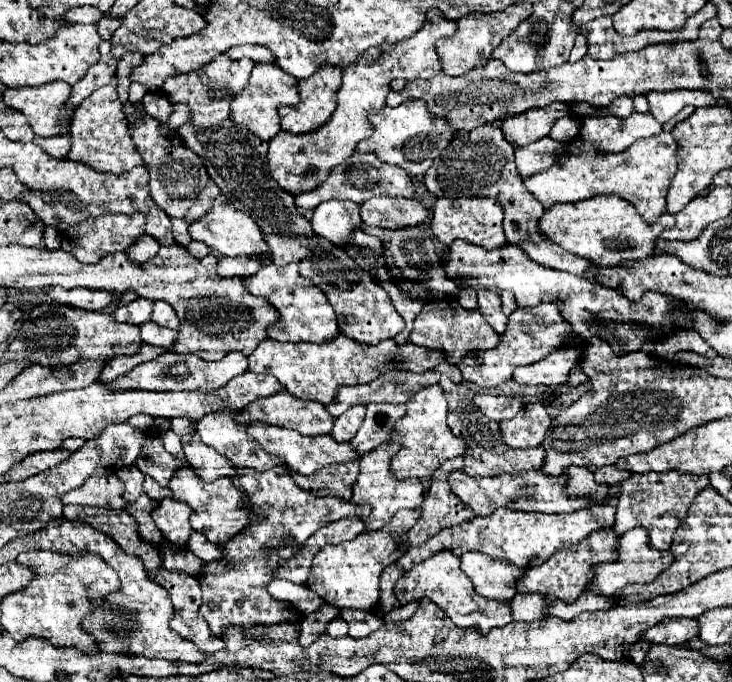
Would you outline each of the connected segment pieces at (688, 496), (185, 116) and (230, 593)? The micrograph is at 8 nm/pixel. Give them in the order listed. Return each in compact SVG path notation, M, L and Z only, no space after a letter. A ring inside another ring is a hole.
M670 471L665 475L643 475L643 473L633 473L627 481L621 483L621 493L619 493L619 503L617 503L617 519L615 519L615 533L621 537L633 527L645 527L649 535L649 545L653 549L669 549L675 529L687 517L687 509L693 501L693 497L709 485L707 475L691 475L691 473L680 473Z
M173 105L173 115L169 119L169 127L171 129L177 129L179 125L191 121L191 115L189 115L189 109L185 105Z
M283 465L267 471L235 467L235 475L229 479L239 489L243 489L255 519L247 529L239 531L239 535L219 545L223 559L203 563L203 573L197 577L203 591L199 613L203 613L203 619L209 623L217 637L221 637L223 631L231 625L249 629L251 625L297 621L297 609L289 601L275 601L267 591L267 585L273 581L277 569L285 565L295 553L299 553L307 539L323 525L345 517L363 517L371 511L363 505L351 505L335 497L315 497L313 493L299 489L293 481L293 475Z

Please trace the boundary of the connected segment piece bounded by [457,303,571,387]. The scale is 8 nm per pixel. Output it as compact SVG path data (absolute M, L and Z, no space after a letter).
M549 303L533 307L533 309L517 309L513 315L509 315L507 331L503 333L499 347L487 349L487 351L471 351L461 359L461 363L457 367L465 381L469 381L477 387L497 387L497 385L509 381L517 367L537 363L551 351L559 349L559 345L563 345L563 341L569 333L571 333L571 325L567 325L567 321L563 321L559 309L555 309Z

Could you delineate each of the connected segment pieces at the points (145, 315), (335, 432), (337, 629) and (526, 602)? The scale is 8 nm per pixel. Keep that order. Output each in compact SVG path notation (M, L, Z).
M143 297L119 307L117 311L111 313L113 319L121 321L121 323L133 323L133 325L141 325L151 317L151 309L153 309L153 301L147 301Z
M355 405L349 411L345 411L341 417L335 417L335 427L331 429L331 437L335 441L351 441L357 433L361 421L365 417L365 405Z
M337 615L333 621L329 621L327 623L327 633L331 635L331 637L343 637L345 633L347 633L347 621L341 617L341 615Z
M517 595L511 599L511 617L517 621L533 621L533 619L543 619L545 609L541 609L541 597L539 595Z

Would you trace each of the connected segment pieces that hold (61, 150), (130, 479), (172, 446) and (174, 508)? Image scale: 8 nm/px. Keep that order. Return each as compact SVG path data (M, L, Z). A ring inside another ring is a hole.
M69 135L51 137L51 138L42 138L35 136L33 143L39 145L42 149L45 149L51 157L57 157L57 159L65 159L67 153L69 153L69 147L71 147Z
M131 465L131 467L127 467L127 469L119 469L119 473L117 473L117 477L125 483L125 493L127 493L127 497L139 497L139 495L143 495L143 473L135 467L135 465Z
M165 431L165 433L161 435L161 439L163 439L165 449L167 449L167 451L169 451L173 457L177 457L177 459L185 459L183 445L179 443L179 437L177 437L173 431Z
M163 499L159 503L159 507L151 511L155 525L163 531L163 535L171 543L175 543L179 547L185 547L185 543L191 535L189 515L191 515L191 509L185 503L179 503L175 499Z

